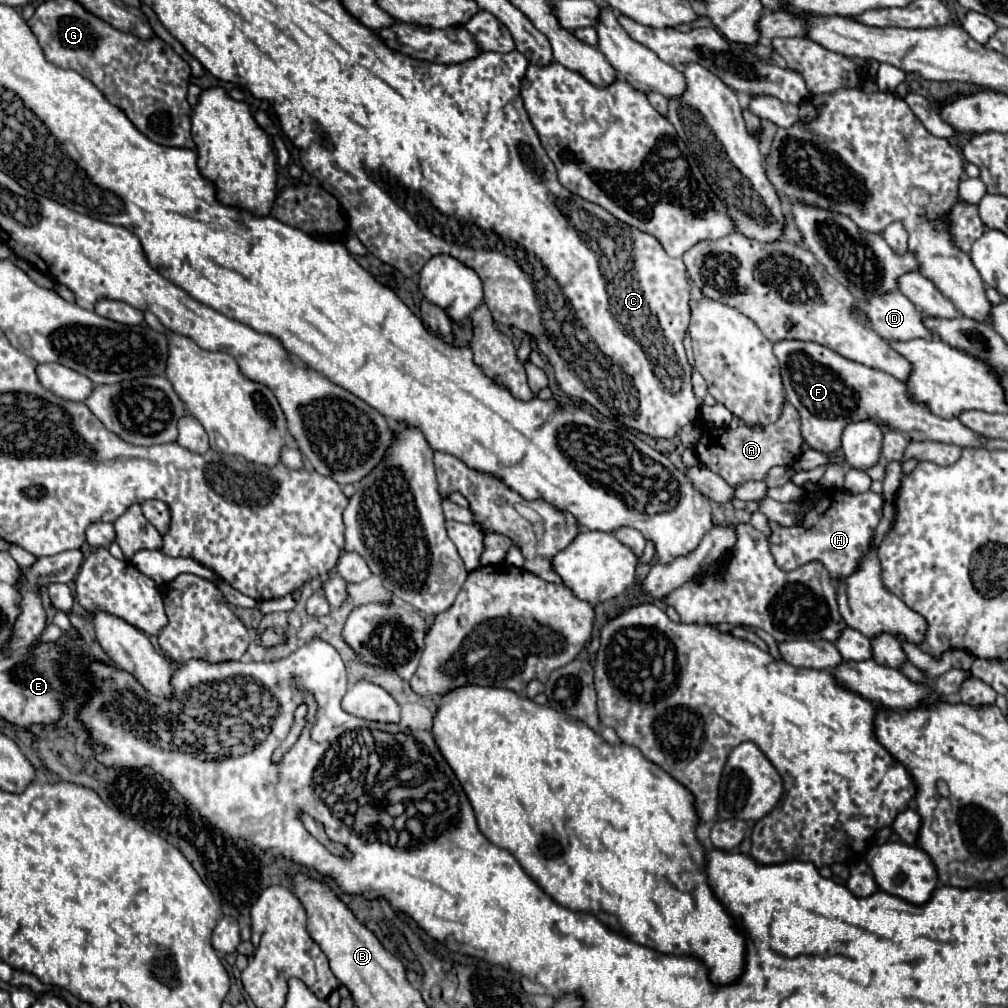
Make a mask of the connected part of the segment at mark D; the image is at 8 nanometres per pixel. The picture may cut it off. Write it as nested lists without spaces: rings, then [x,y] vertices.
[[[893,291],[889,295],[877,295],[867,301],[859,301],[859,309],[869,315],[873,329],[887,341],[911,341],[917,337],[933,339],[933,333],[923,323],[923,313],[899,291]]]

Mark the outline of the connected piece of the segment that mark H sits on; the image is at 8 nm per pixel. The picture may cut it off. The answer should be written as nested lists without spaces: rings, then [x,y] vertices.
[[[845,489],[823,491],[819,497],[815,497],[813,507],[801,517],[801,523],[782,527],[775,521],[769,521],[771,535],[767,537],[767,541],[771,555],[775,563],[786,571],[817,561],[827,569],[831,581],[837,583],[859,571],[861,559],[871,549],[871,539],[881,519],[881,507],[883,497],[873,491],[859,495],[853,495]]]

